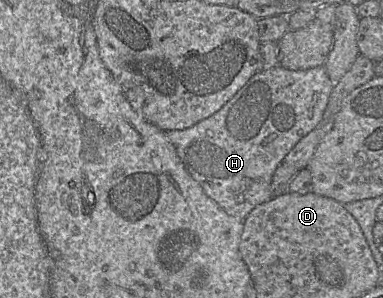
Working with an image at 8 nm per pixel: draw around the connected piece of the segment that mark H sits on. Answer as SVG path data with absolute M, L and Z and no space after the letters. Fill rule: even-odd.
M278 64L254 74L213 115L189 128L170 130L165 134L185 169L205 194L228 215L244 220L256 206L274 197L271 183L276 168L291 149L321 122L333 88L334 83L323 66L293 71Z

